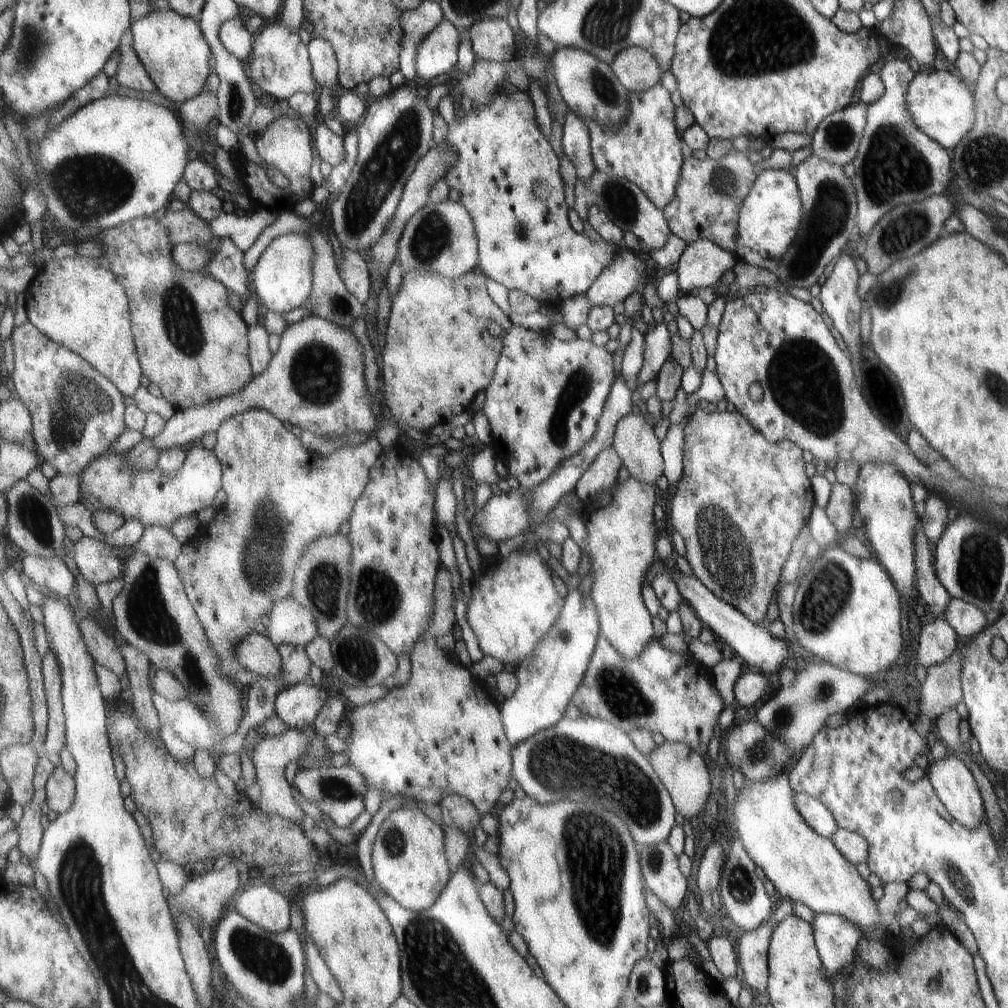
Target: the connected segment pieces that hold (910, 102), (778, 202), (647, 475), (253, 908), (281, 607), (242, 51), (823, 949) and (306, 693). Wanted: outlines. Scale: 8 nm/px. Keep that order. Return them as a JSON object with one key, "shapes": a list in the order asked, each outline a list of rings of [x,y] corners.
{"shapes":[[[[942,64],[935,70],[916,73],[907,85],[904,103],[915,126],[945,150],[953,148],[971,130],[976,115],[971,86],[959,78],[953,69]]],[[[774,167],[759,172],[738,208],[737,243],[733,252],[736,260],[774,273],[777,261],[795,238],[801,215],[802,204],[792,173]]],[[[631,411],[619,421],[613,447],[630,476],[637,480],[655,486],[664,475],[662,441],[655,436],[653,425],[644,413]]],[[[253,883],[241,890],[233,908],[266,931],[282,933],[291,929],[289,900],[267,883]]],[[[283,599],[274,604],[266,625],[268,636],[278,647],[293,645],[306,647],[320,634],[313,613],[295,599]]],[[[241,17],[227,19],[220,28],[220,39],[223,46],[242,61],[248,62],[254,51],[253,36],[245,28],[245,22]]],[[[813,913],[808,925],[821,966],[832,984],[835,973],[842,965],[852,962],[858,930],[850,922],[833,913]]],[[[309,681],[293,684],[277,695],[276,715],[287,728],[312,731],[317,715],[327,699],[327,692],[319,685]]]]}

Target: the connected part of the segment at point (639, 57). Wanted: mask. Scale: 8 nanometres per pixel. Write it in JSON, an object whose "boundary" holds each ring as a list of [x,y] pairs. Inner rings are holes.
{"boundary":[[[631,47],[622,50],[610,64],[621,84],[628,91],[643,92],[661,85],[662,66],[647,49]]]}

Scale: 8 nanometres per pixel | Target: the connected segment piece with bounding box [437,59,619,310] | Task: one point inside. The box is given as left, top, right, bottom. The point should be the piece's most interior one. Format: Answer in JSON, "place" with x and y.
{"place":[509,177]}

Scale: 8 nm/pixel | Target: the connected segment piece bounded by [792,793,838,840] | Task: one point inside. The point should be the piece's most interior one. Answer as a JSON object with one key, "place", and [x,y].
{"place":[816,816]}

